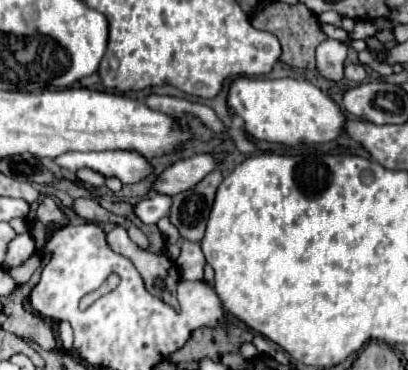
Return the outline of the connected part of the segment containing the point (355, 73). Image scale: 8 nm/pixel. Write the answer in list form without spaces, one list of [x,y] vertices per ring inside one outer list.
[[[348,64],[348,66],[344,68],[344,74],[346,74],[346,78],[352,80],[352,82],[364,82],[364,80],[366,80],[366,70],[364,70],[362,64]]]

